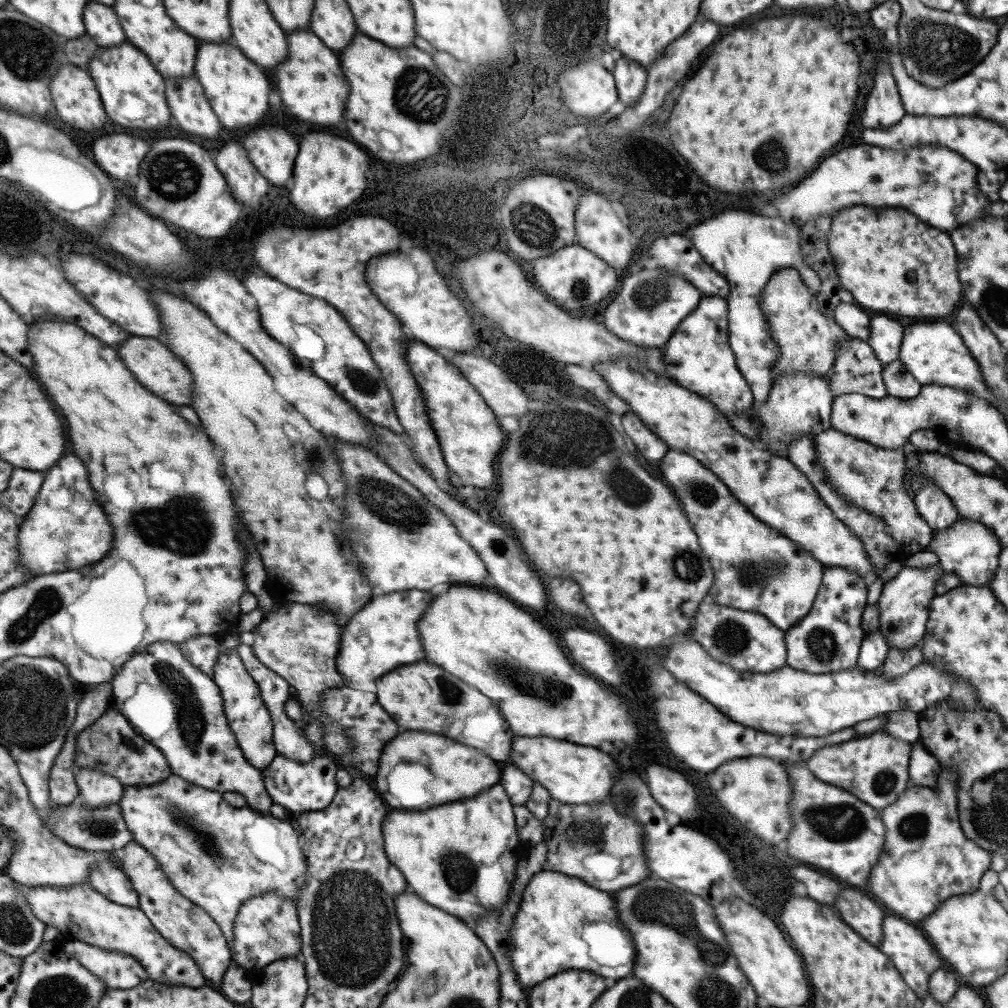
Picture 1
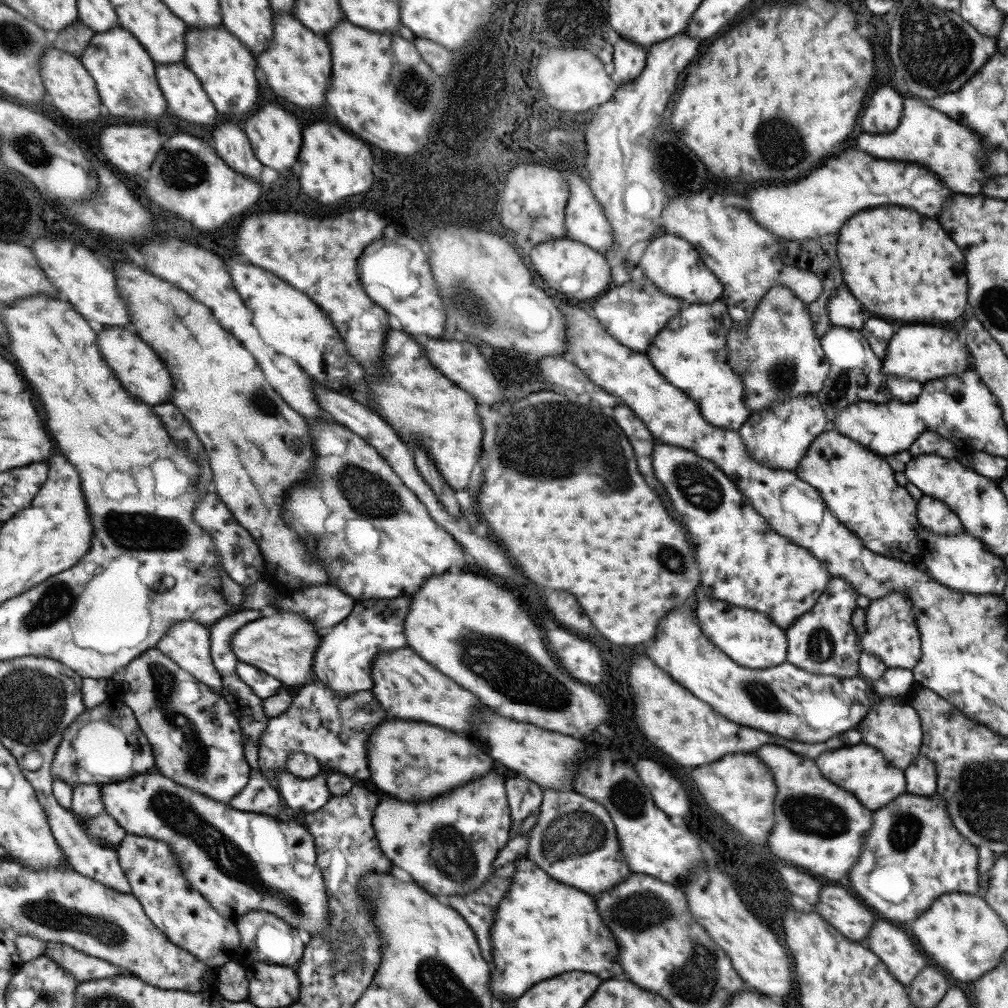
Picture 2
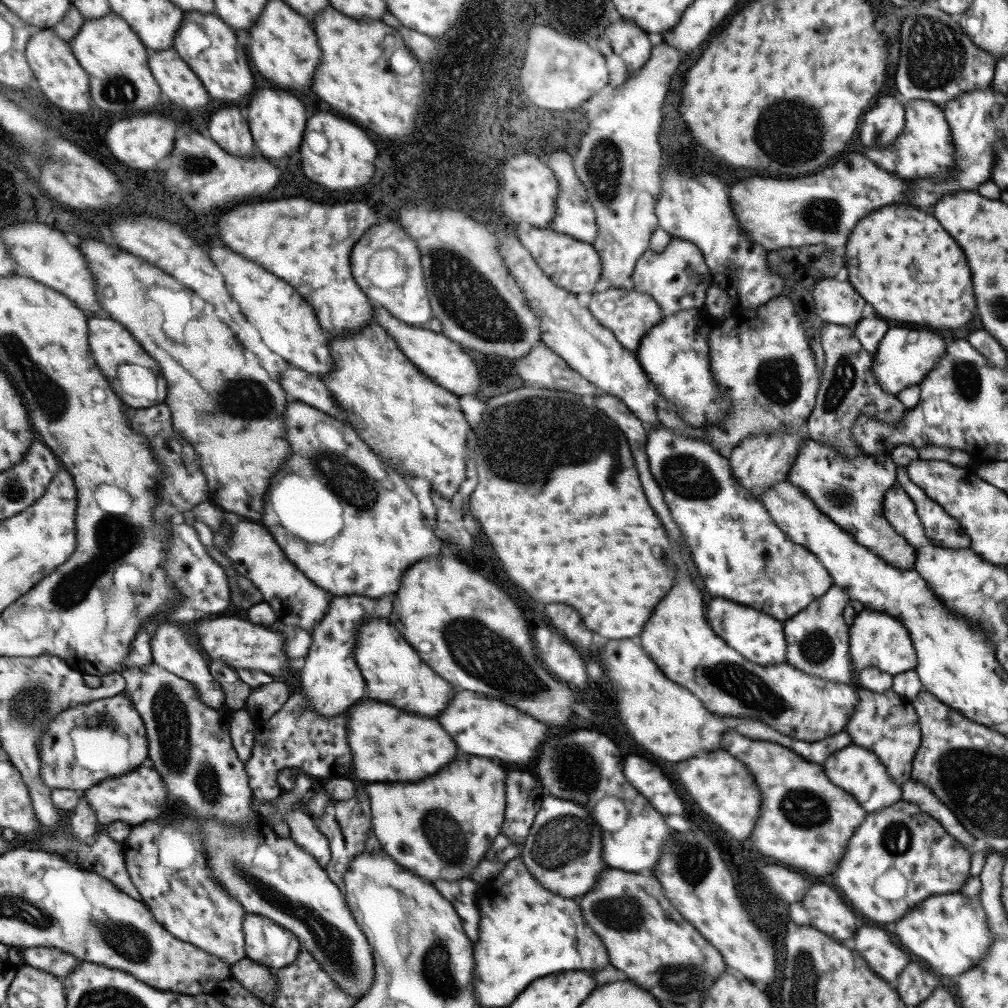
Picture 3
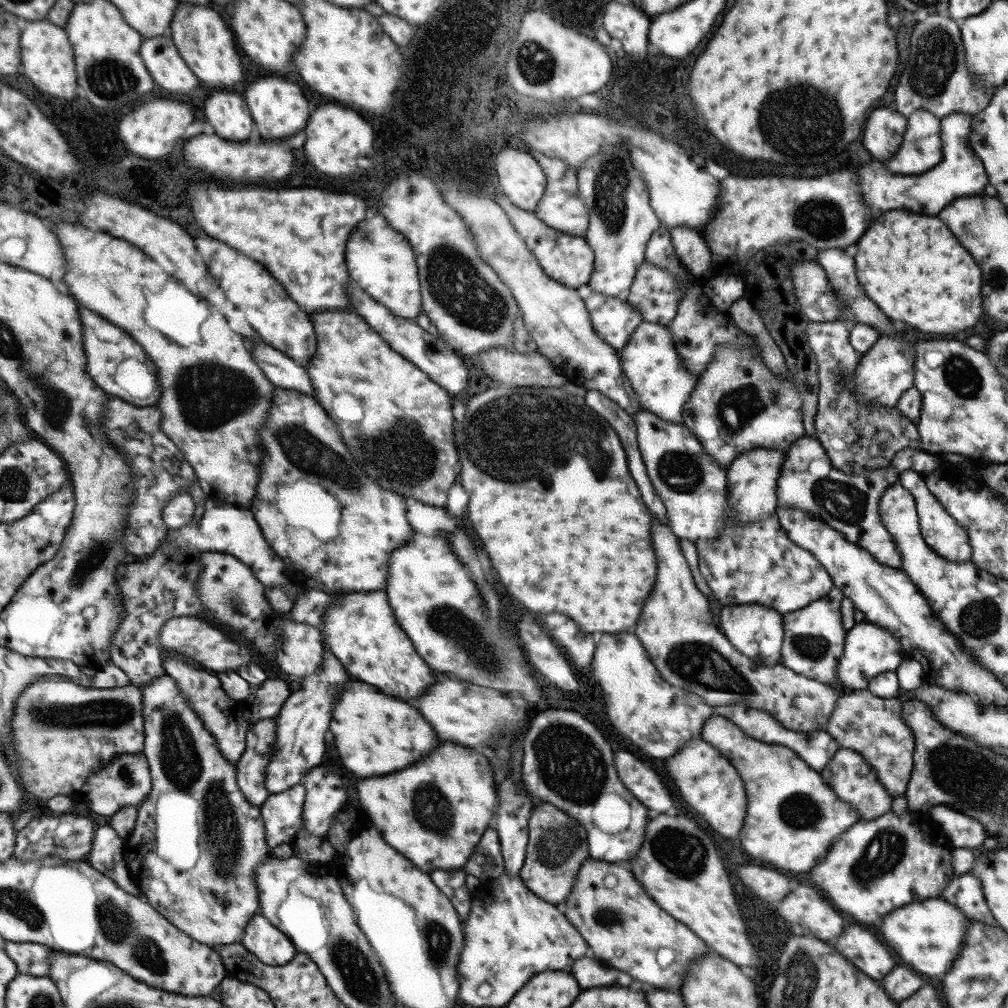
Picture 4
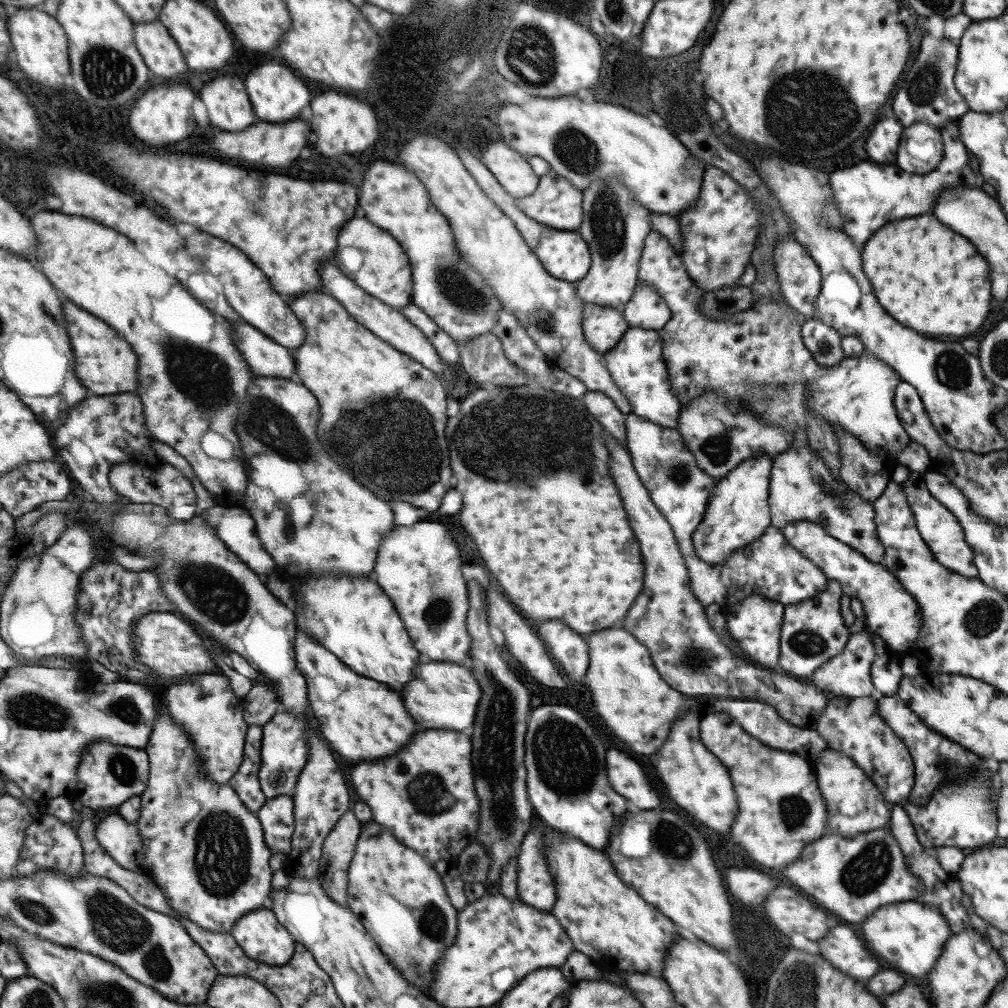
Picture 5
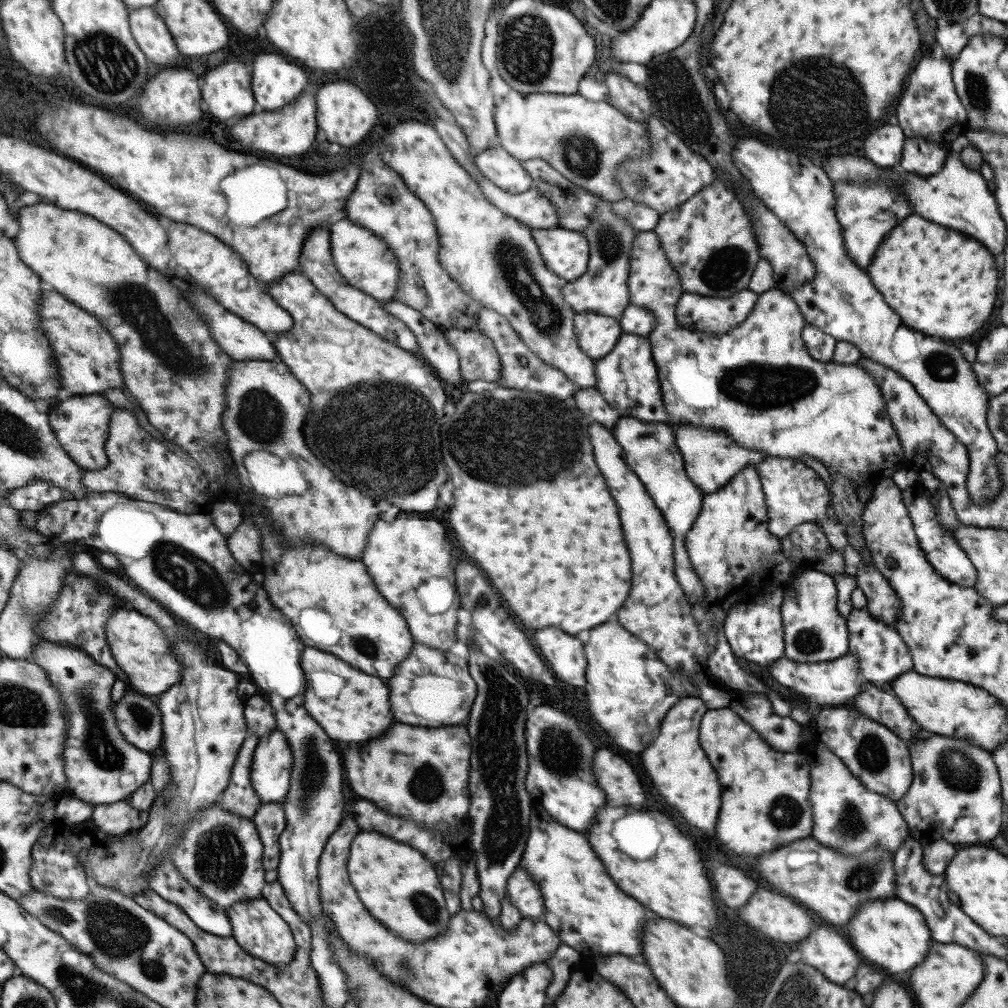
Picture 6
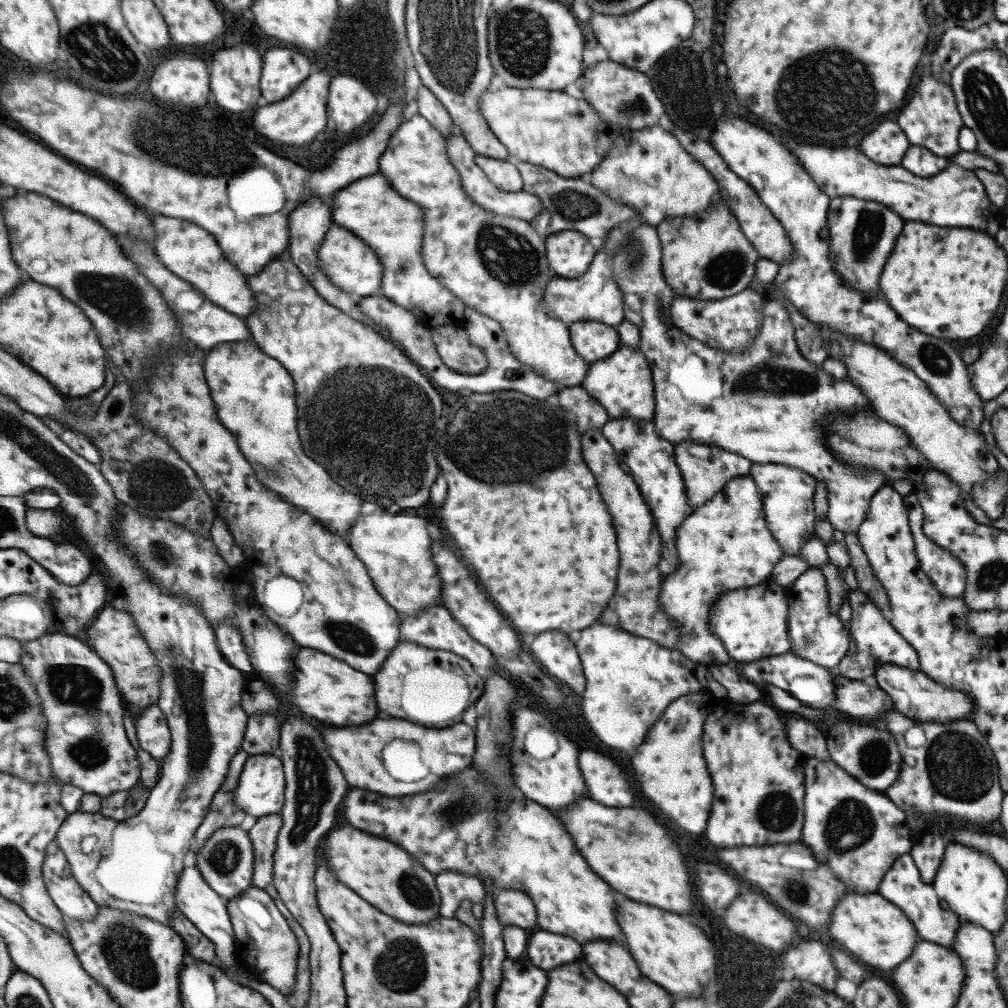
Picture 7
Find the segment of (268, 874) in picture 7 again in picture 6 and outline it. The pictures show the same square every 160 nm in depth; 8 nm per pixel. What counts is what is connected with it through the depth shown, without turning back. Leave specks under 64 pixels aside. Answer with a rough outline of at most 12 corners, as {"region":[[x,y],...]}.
{"region":[[286,799],[252,818],[264,845],[264,867],[278,870]]}

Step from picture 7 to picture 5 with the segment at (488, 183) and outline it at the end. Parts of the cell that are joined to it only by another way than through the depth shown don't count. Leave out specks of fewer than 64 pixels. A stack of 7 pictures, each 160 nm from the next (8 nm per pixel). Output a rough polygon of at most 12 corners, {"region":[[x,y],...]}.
{"region":[[551,169],[514,203],[531,220],[577,230],[582,191]]}

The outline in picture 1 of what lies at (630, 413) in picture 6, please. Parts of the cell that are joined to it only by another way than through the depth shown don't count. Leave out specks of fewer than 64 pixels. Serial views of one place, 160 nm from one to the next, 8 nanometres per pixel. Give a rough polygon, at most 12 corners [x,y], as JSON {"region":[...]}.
{"region":[[701,297],[662,344],[666,374],[734,416],[752,392],[726,299]]}

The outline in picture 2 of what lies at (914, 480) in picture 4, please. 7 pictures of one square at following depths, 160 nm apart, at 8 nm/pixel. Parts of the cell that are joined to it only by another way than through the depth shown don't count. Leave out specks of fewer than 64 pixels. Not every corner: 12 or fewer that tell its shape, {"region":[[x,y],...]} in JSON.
{"region":[[931,495],[915,502],[918,524],[933,534],[963,531],[955,513]]}

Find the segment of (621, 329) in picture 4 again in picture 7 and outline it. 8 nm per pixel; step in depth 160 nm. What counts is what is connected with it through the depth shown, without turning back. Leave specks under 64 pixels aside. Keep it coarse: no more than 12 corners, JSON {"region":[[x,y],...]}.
{"region":[[571,323],[573,350],[587,363],[621,345],[615,327]]}

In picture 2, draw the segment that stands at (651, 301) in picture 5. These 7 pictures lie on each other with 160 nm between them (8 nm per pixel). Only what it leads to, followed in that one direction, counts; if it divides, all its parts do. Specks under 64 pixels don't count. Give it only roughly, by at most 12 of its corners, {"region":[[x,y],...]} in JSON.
{"region":[[653,239],[637,264],[681,304],[719,299],[723,286],[685,240]]}

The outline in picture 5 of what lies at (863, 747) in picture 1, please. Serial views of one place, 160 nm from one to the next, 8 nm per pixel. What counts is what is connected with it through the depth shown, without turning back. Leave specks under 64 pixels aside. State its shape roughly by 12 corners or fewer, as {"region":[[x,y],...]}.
{"region":[[848,756],[811,765],[827,832],[888,826],[893,804]]}

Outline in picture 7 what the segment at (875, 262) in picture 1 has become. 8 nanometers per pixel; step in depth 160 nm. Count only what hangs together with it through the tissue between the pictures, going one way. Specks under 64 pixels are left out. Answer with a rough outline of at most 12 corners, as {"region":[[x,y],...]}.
{"region":[[905,222],[878,287],[935,338],[979,334],[1007,284],[983,232]]}

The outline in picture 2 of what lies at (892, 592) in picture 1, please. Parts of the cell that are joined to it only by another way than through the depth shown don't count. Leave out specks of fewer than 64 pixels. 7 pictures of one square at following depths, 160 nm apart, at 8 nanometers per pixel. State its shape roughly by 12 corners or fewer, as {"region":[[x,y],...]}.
{"region":[[909,597],[870,601],[860,650],[913,668],[920,638]]}

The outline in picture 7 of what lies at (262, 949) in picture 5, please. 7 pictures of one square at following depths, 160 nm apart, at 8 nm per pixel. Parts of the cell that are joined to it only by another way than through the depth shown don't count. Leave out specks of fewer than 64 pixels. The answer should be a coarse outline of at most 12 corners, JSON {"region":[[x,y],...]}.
{"region":[[264,889],[229,900],[240,956],[292,994],[301,946]]}

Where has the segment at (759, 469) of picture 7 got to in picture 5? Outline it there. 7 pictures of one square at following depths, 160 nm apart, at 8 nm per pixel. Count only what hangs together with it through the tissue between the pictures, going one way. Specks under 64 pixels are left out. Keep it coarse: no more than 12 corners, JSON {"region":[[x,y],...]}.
{"region":[[810,446],[772,458],[770,525],[809,521],[883,566],[873,507]]}

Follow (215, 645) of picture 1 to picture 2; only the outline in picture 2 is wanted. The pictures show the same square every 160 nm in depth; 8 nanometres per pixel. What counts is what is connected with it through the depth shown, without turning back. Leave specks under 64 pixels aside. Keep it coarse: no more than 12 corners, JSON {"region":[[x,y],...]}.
{"region":[[183,621],[156,648],[222,694],[211,630]]}

